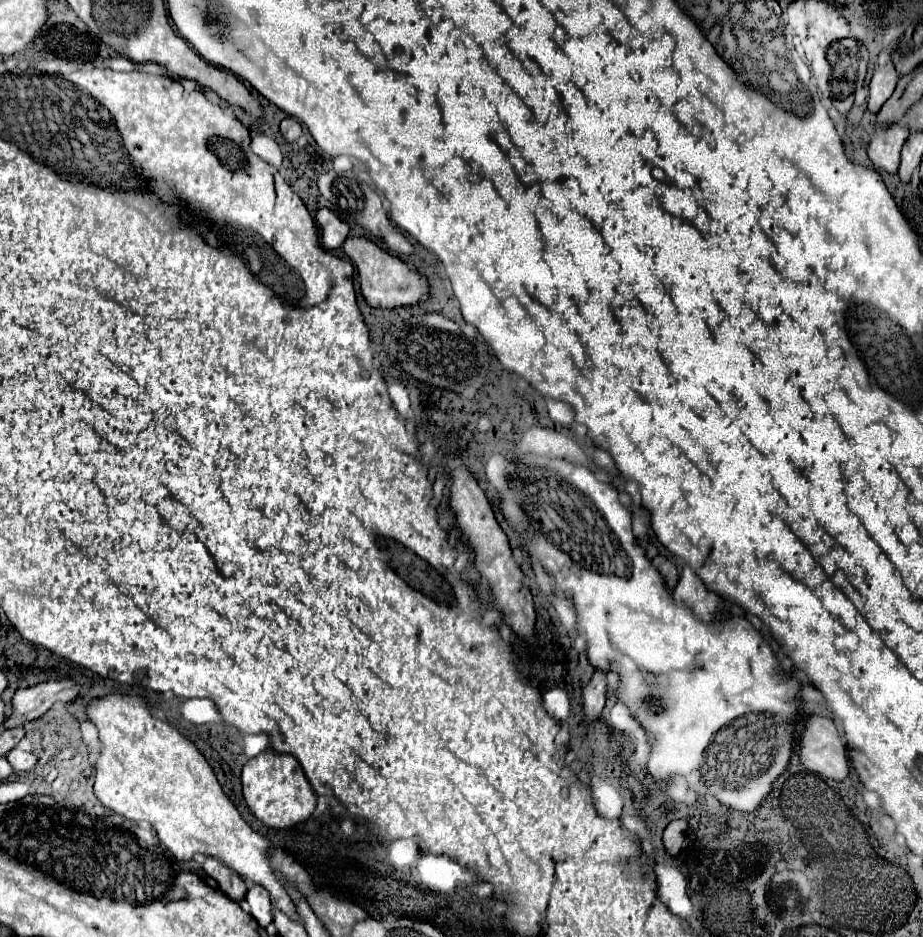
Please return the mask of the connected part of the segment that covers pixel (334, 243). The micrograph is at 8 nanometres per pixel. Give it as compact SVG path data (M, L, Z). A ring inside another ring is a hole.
M319 209L315 217L319 229L321 229L321 243L325 249L337 249L343 245L343 241L349 235L349 225L343 223L333 211Z

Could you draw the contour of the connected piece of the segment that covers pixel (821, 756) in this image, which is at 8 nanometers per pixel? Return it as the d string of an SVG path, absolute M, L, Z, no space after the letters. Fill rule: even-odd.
M805 717L799 743L799 759L809 771L835 781L843 781L849 775L845 745L831 717Z

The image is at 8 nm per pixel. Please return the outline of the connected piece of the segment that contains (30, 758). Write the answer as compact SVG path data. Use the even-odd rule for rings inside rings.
M11 749L11 753L5 755L9 765L15 769L15 773L23 773L23 771L29 771L35 763L37 763L37 755L33 753L27 753L27 751L21 751L21 749Z

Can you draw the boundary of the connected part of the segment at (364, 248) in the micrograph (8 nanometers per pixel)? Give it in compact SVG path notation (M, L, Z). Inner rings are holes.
M349 237L343 245L343 253L351 259L351 263L359 271L359 287L361 295L371 307L395 309L395 307L411 307L425 299L429 299L429 281L417 269L411 269L405 261L381 249L367 237Z

